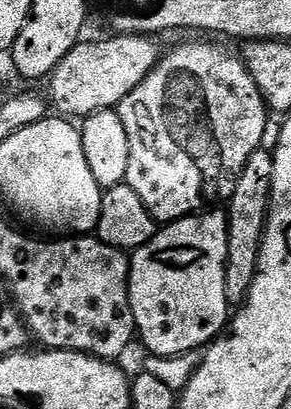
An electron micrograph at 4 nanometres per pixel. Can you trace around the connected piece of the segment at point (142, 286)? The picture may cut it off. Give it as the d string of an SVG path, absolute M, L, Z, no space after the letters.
M221 208L162 225L151 241L132 251L131 312L137 325L136 337L149 354L170 358L200 351L229 325L231 304L225 291L229 220L224 209L217 209Z

